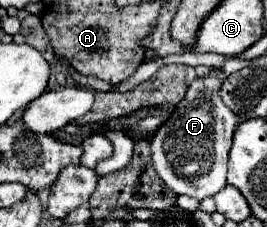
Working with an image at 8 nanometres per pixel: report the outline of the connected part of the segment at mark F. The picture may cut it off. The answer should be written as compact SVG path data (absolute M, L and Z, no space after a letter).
M225 57L223 67L211 71L209 75L197 77L189 85L185 99L175 107L173 115L151 137L153 167L165 185L177 195L189 195L201 201L205 197L213 197L227 185L227 155L233 143L237 119L221 101L219 89L231 73L250 64L250 60Z

